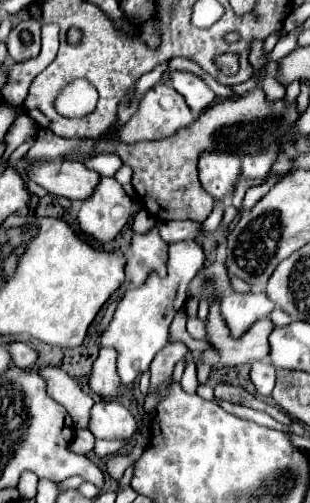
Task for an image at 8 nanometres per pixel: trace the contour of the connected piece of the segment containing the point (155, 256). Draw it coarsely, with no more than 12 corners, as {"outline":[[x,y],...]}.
{"outline":[[157,224],[133,236],[125,272],[141,286],[167,274],[167,242]]}

